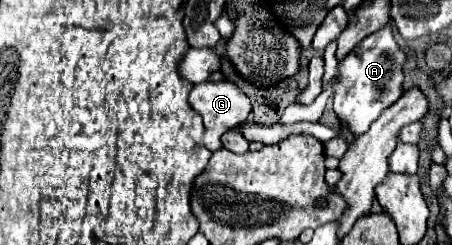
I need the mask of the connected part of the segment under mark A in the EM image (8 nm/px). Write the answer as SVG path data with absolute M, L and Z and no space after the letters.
M392 25L364 39L344 61L338 65L338 81L334 85L334 113L354 133L364 135L376 117L402 95L402 65L406 55L394 41Z

